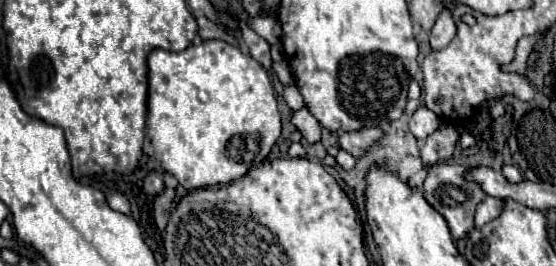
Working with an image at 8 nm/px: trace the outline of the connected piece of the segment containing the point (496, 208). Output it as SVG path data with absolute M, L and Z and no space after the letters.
M484 197L484 201L480 201L480 205L476 207L476 213L474 213L474 225L476 227L482 227L486 225L488 221L496 219L502 211L502 201L496 199L496 197Z

